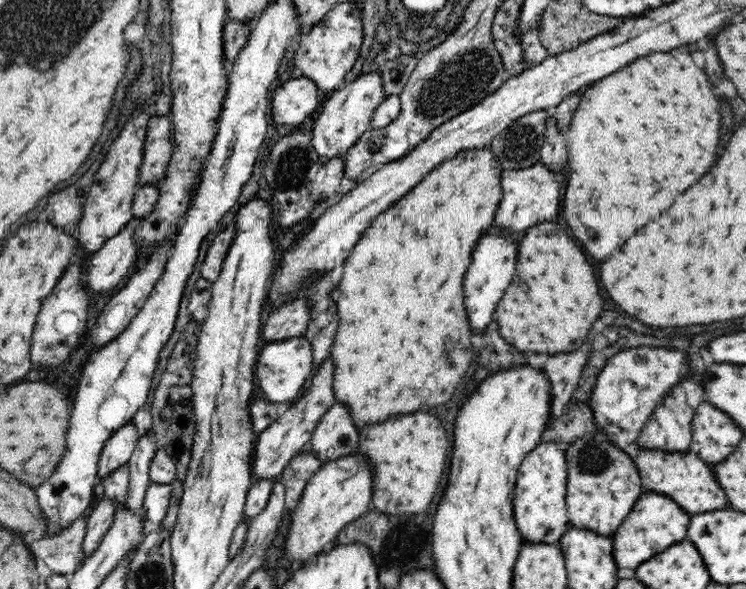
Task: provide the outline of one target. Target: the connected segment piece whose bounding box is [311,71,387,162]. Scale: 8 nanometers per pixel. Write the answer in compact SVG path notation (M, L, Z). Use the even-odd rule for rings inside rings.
M380 71L359 74L356 79L334 90L325 100L322 112L311 130L311 143L318 153L319 160L326 162L334 156L343 156L350 146L354 146L354 142L370 129L374 110L386 97Z

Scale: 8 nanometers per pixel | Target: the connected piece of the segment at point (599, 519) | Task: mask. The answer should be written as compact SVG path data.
M602 432L580 436L564 453L568 469L566 502L570 526L611 538L636 504L638 496L645 492L638 466L630 455L610 444Z

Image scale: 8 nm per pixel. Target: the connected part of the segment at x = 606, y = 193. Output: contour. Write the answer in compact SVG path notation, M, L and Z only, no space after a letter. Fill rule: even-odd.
M682 50L654 52L638 58L622 68L622 72L618 70L605 76L584 90L578 110L571 118L570 130L566 132L572 176L562 200L562 214L572 228L572 236L582 242L590 256L608 258L638 228L656 220L674 204L676 196L710 172L720 144L720 112L704 70Z

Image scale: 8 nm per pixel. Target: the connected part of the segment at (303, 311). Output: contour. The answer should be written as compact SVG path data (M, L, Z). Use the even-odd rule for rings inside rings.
M302 297L278 304L266 313L263 340L268 343L304 337L310 322L310 305Z

